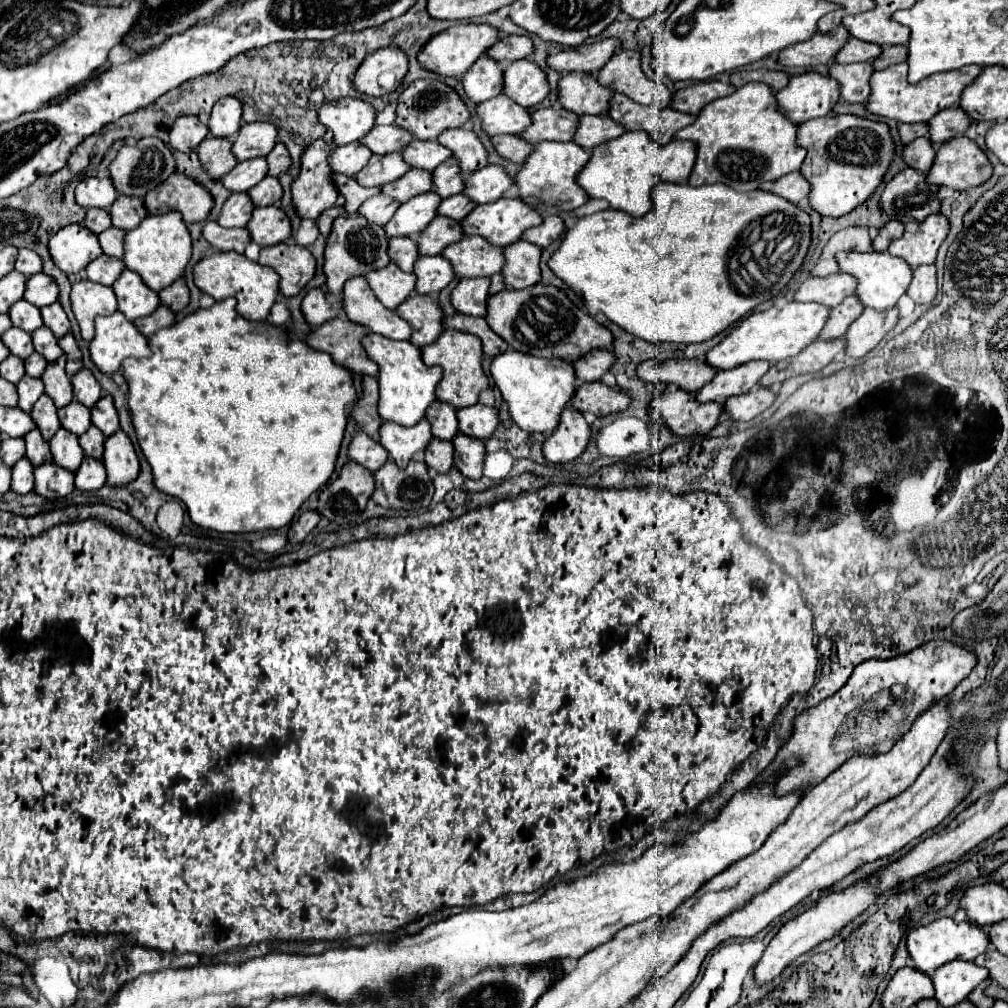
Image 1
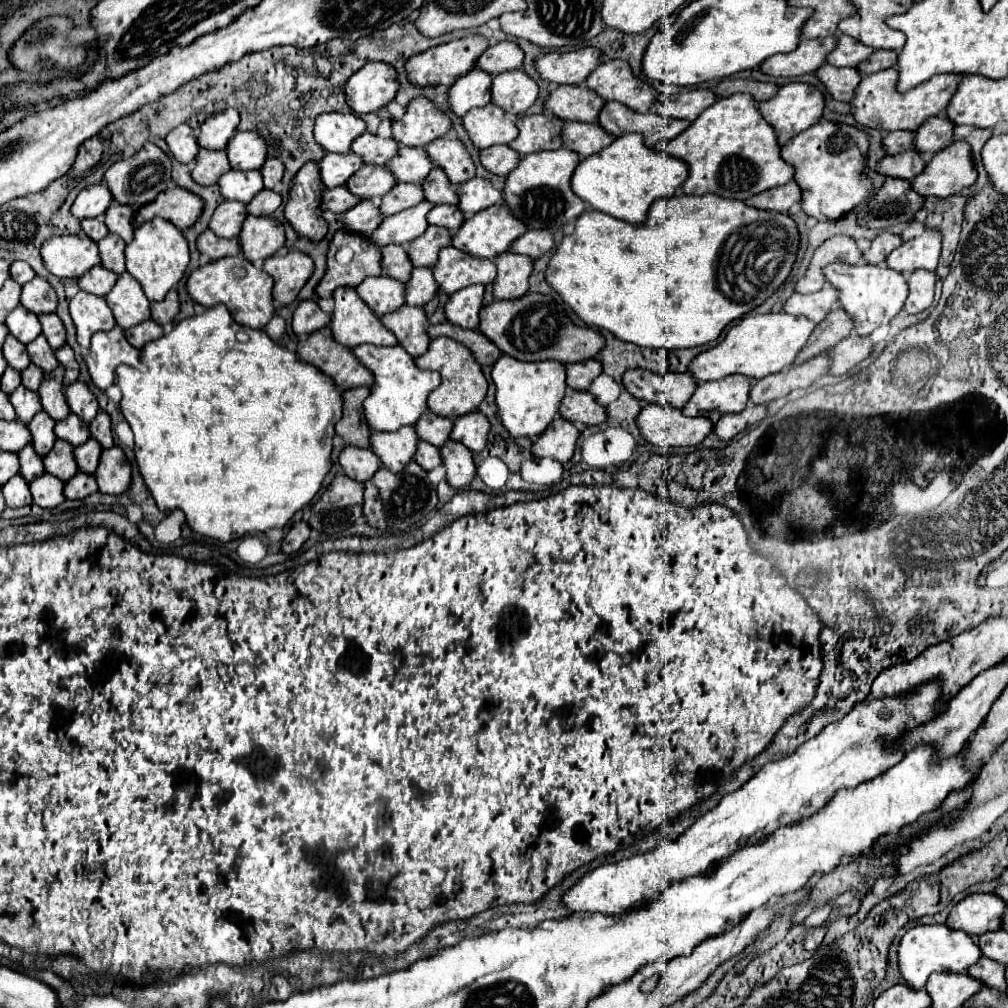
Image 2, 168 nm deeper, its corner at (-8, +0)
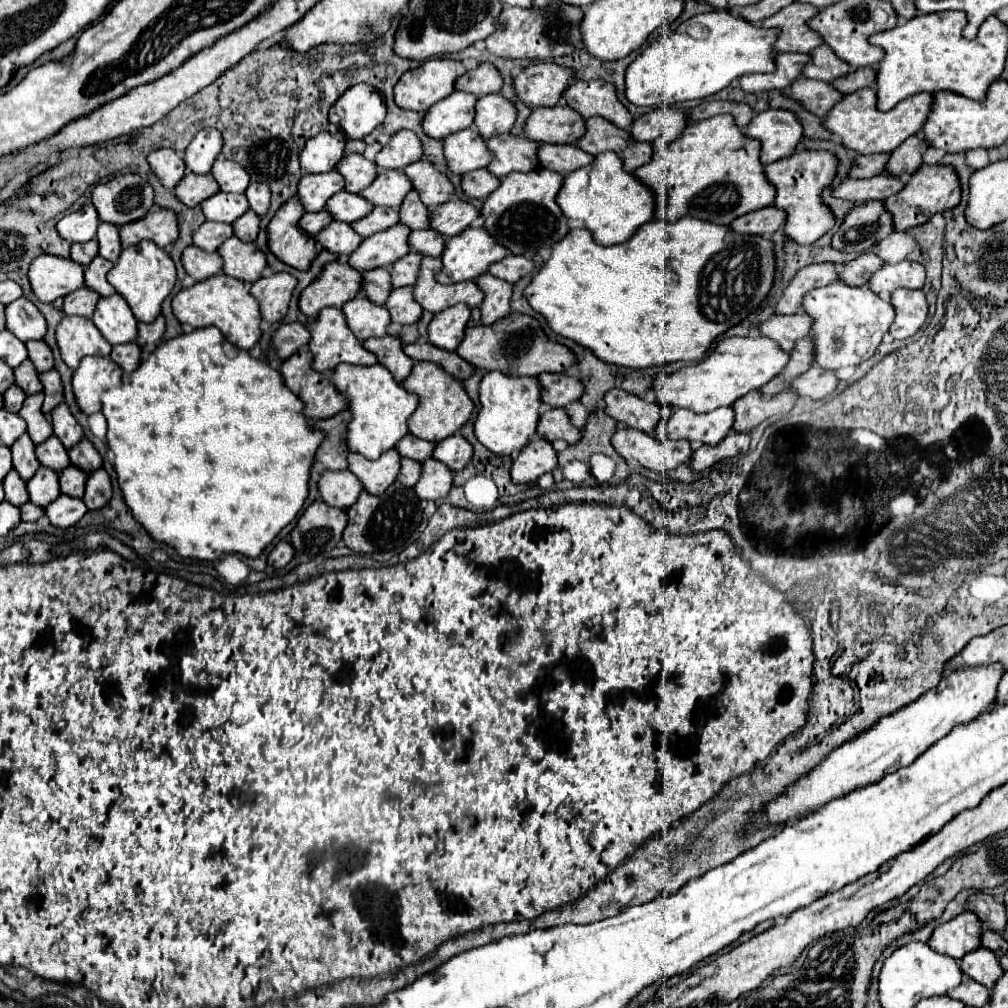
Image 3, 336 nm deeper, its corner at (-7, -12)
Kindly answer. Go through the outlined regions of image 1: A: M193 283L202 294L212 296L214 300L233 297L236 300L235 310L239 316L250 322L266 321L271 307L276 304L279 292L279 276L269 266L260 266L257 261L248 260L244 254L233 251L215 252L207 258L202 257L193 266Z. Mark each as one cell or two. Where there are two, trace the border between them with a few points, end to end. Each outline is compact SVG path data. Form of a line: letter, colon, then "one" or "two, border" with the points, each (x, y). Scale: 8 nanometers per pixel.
A: one

